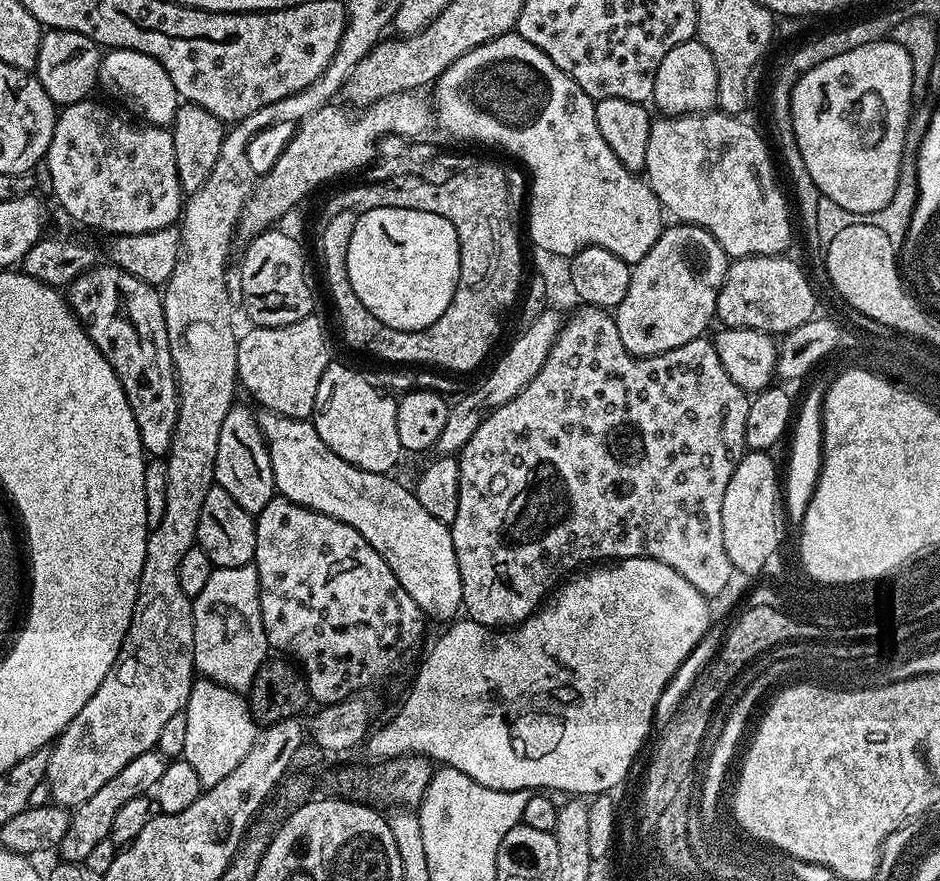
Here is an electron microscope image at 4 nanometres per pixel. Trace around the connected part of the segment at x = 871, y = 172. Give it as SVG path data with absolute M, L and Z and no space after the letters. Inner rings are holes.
M890 38L868 41L854 50L819 62L798 78L790 98L794 138L806 170L823 199L833 200L838 206L858 215L882 210L891 202L898 186L900 168L906 164L904 147L909 143L906 132L914 107L913 82L910 54Z

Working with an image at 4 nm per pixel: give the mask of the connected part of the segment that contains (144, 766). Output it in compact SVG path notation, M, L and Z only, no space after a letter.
M159 750L138 754L138 758L134 758L134 762L127 766L122 766L122 770L118 770L118 774L110 778L110 782L106 782L102 790L98 790L98 794L93 794L91 798L86 798L86 802L76 805L71 813L72 821L66 830L66 836L62 838L58 849L59 859L69 864L83 865L86 854L94 850L94 845L111 837L112 823L118 810L122 810L122 806L126 806L130 798L148 796L155 789L158 778L162 778L168 763Z

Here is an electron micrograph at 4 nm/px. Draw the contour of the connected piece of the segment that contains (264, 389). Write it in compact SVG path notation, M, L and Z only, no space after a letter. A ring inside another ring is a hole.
M313 314L290 326L277 328L249 327L249 332L239 337L237 346L237 381L241 389L256 396L261 409L276 412L291 420L309 419L318 394L318 382L328 368L328 336L324 324Z

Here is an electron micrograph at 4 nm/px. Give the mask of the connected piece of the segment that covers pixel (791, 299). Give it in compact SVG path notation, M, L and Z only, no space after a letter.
M791 255L741 256L726 270L722 290L718 290L717 321L725 328L745 328L769 334L783 334L813 319L816 292L808 276L791 260Z

